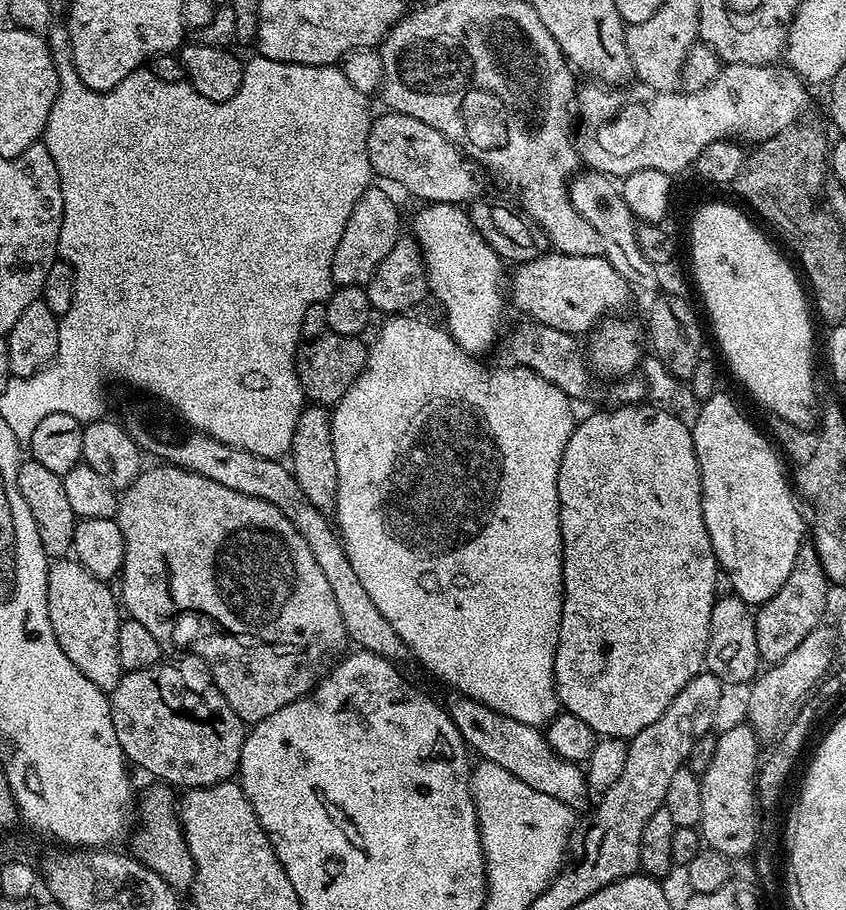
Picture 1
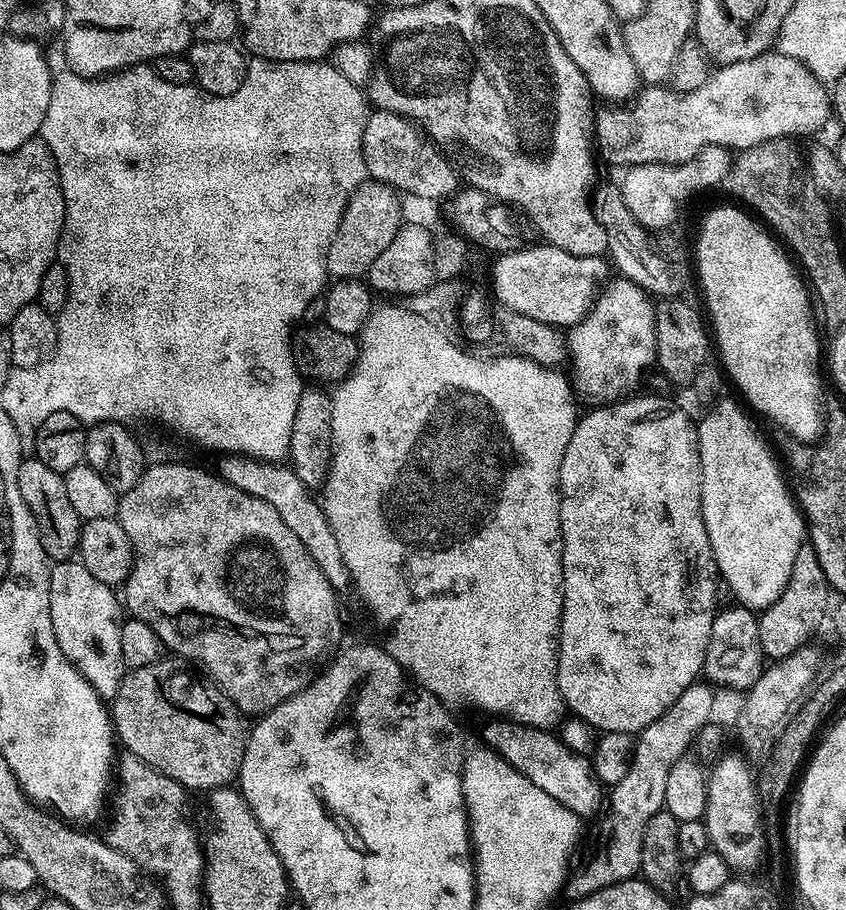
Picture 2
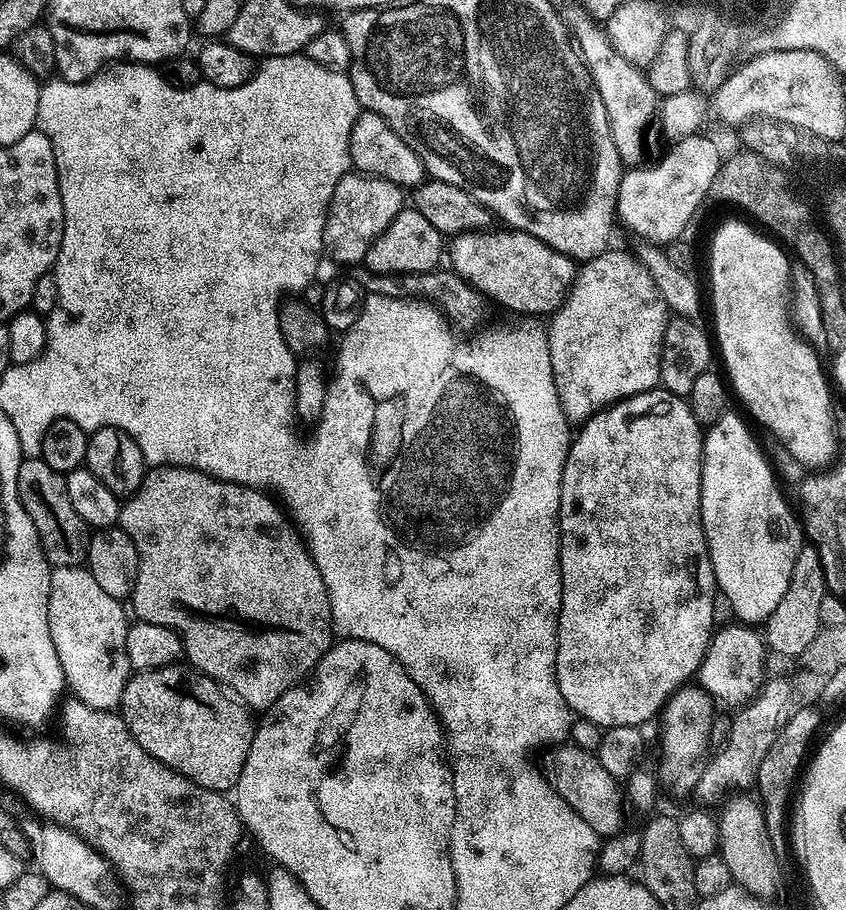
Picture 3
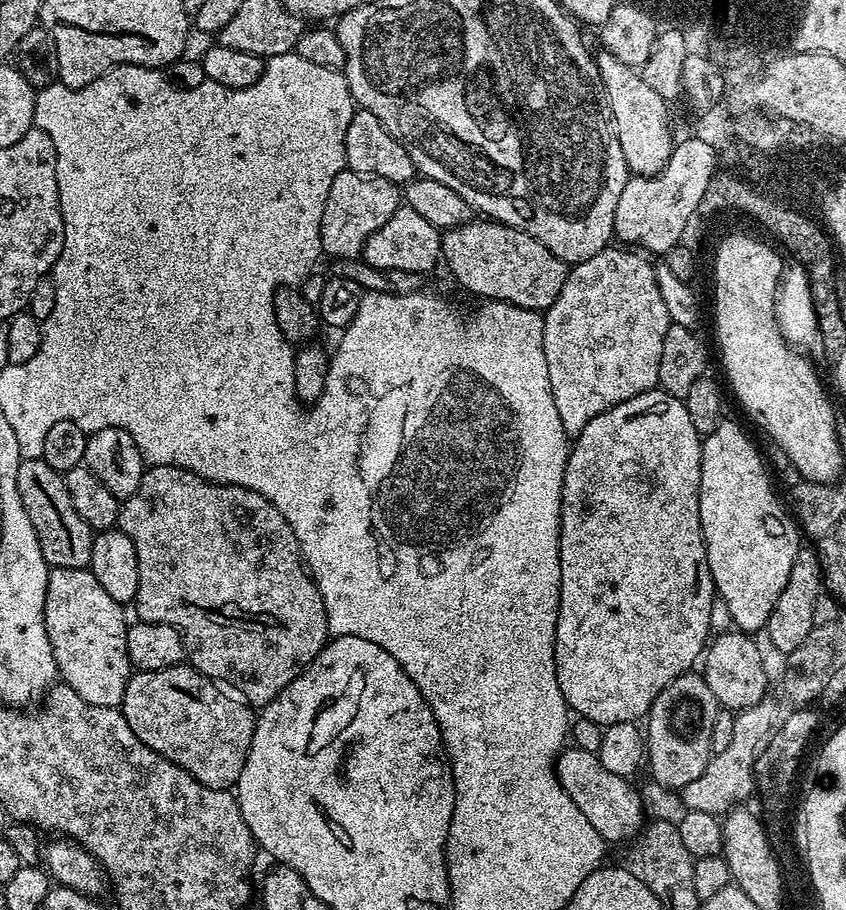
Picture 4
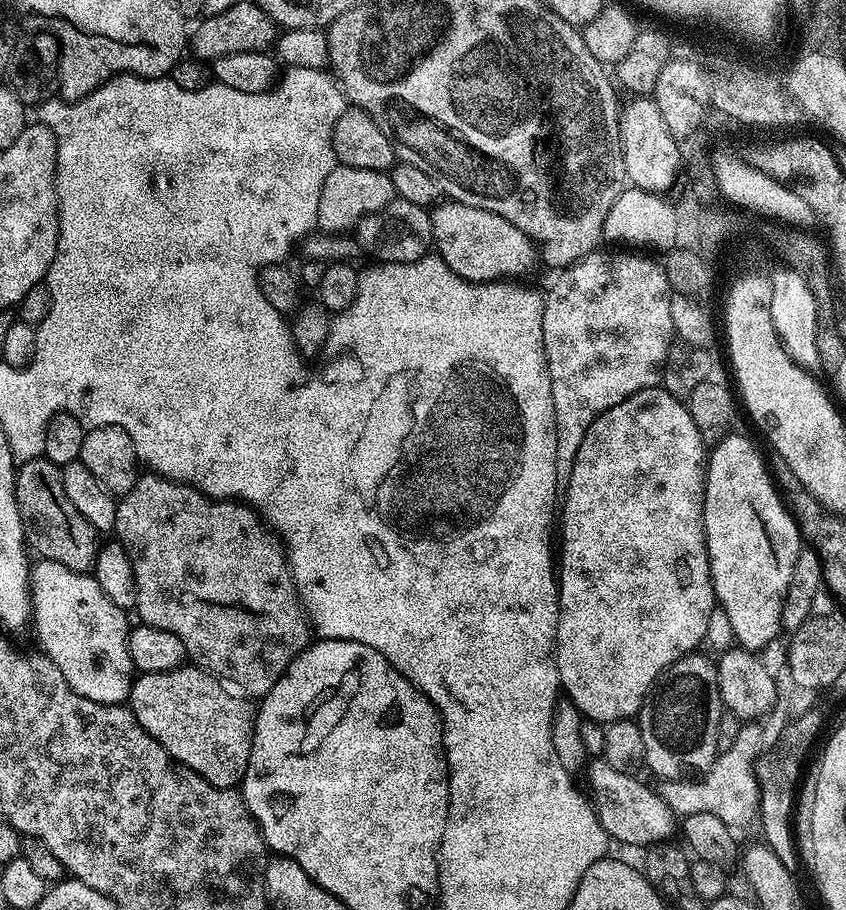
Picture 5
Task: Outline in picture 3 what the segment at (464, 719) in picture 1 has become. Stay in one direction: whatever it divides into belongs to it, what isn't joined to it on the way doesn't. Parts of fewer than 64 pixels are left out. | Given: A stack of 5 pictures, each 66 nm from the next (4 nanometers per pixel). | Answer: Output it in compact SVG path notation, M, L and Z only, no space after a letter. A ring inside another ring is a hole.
M561 742L549 747L542 763L542 775L548 780L548 785L594 830L601 838L615 836L621 831L620 825L620 800L622 804L622 792L618 789L617 780L610 774L606 774L602 762L596 757L596 753L587 752L571 742Z

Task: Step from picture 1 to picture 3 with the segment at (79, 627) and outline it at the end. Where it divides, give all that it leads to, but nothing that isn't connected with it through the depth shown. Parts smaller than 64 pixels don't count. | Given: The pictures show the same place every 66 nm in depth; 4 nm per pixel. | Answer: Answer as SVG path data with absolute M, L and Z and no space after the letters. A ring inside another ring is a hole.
M62 566L61 568L52 569L52 577L50 578L50 606L48 607L48 629L50 630L50 638L54 642L54 650L58 654L58 662L64 671L64 680L67 689L70 692L73 691L72 694L75 696L75 699L80 700L83 704L91 708L103 708L105 710L119 709L122 690L126 690L126 682L134 672L130 666L130 658L126 658L126 630L130 623L130 616L126 608L126 613L124 613L124 608L125 605L121 603L121 601L110 598L110 594L106 594L106 590L102 590L102 586L98 586L98 581L94 579L94 574L90 574L87 567Z

